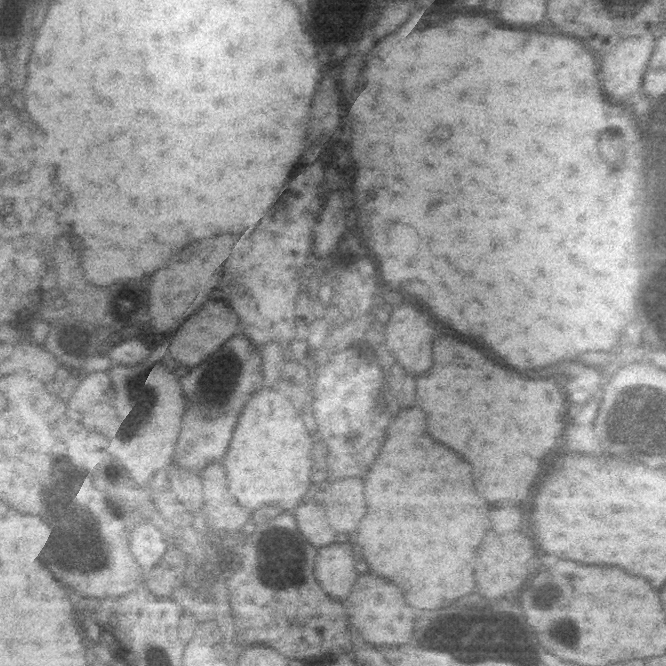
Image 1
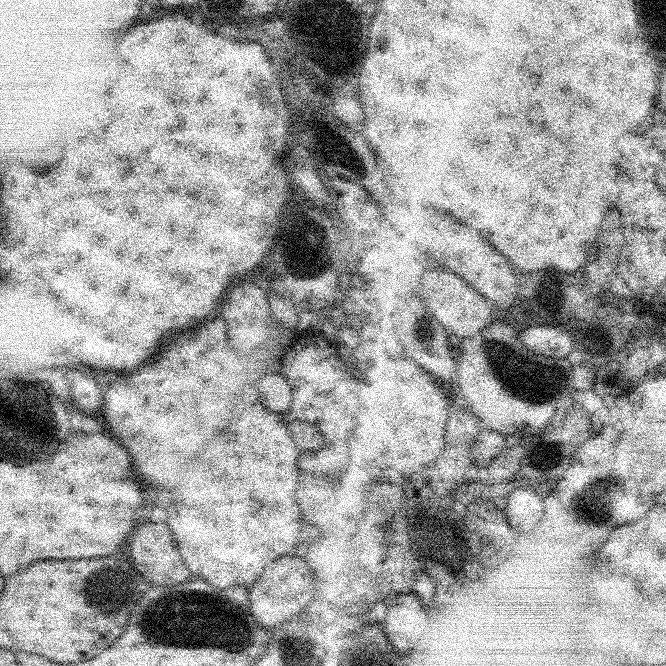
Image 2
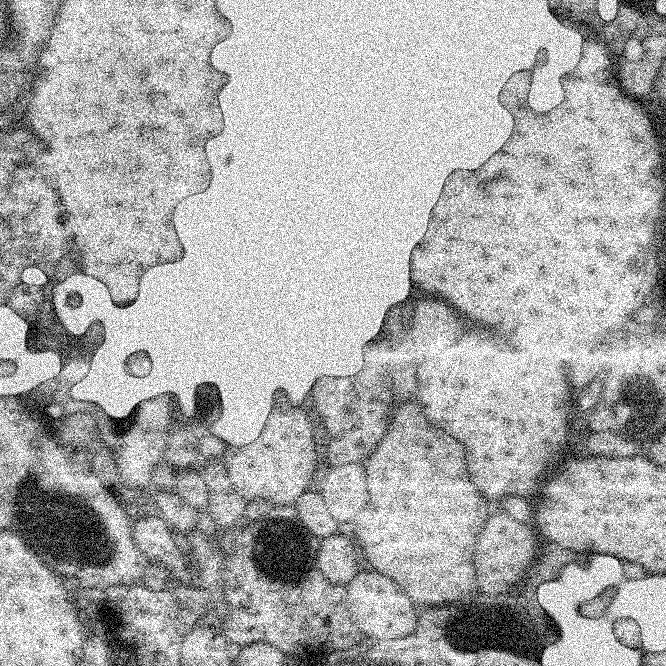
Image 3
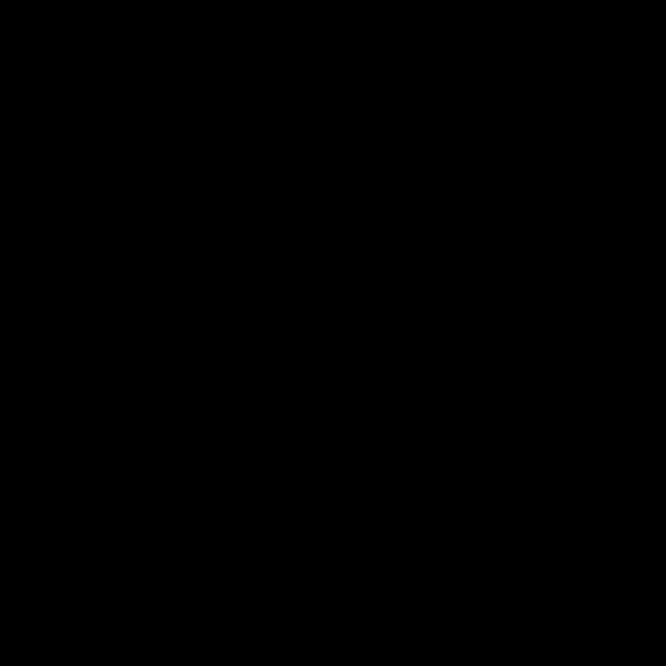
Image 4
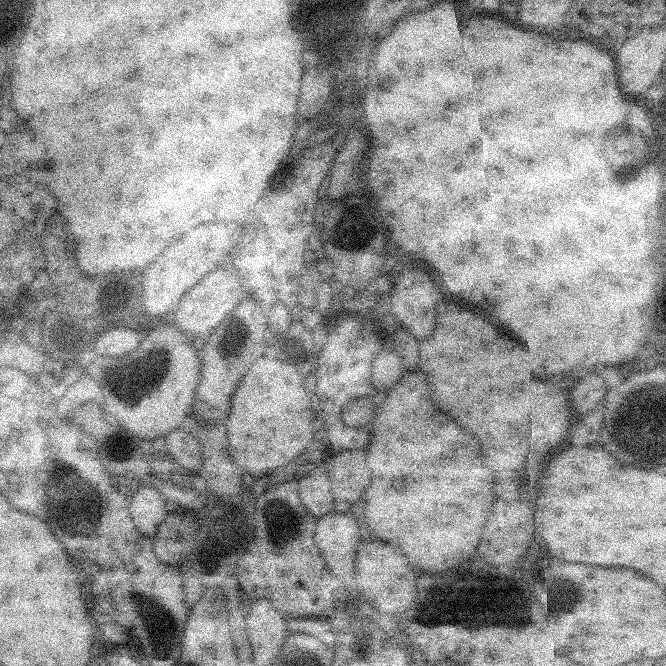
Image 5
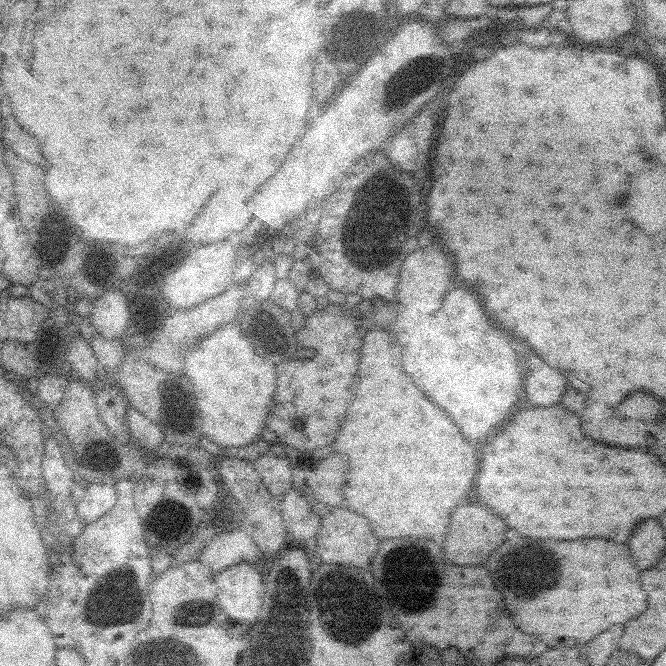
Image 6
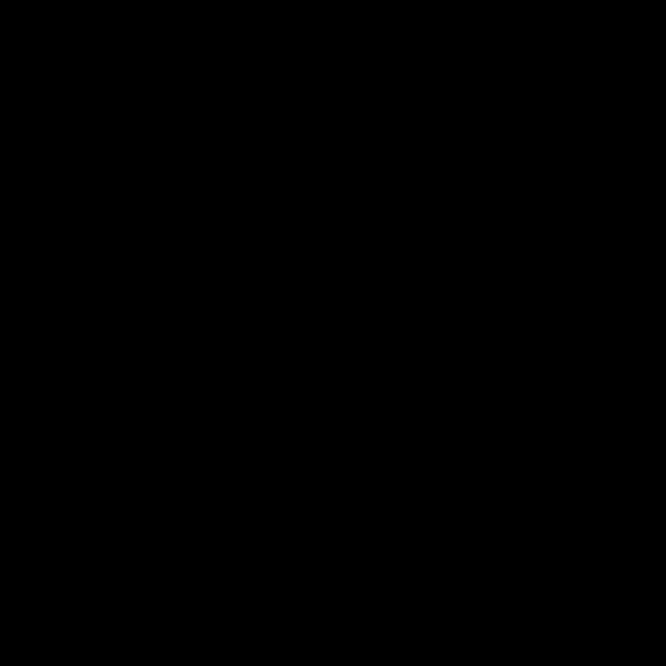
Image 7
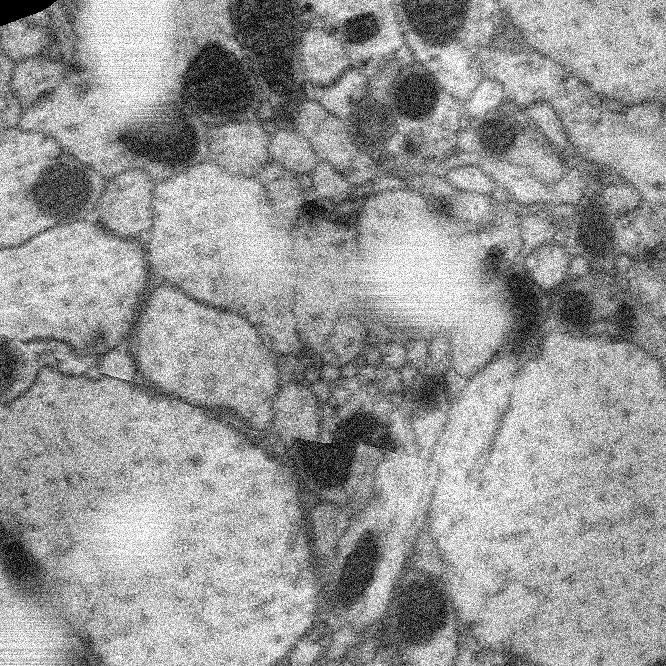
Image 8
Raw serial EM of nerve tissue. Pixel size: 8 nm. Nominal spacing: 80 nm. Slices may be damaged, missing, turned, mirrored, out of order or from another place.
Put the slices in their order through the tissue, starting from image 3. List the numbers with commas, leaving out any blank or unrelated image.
3, 1, 5, 2, 8, 6

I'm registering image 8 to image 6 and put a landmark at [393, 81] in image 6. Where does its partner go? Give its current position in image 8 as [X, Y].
[364, 584]

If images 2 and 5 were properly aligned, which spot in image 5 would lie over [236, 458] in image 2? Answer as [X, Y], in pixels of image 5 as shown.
[425, 434]

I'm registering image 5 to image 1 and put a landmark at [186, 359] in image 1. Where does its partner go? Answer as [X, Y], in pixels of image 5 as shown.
[193, 331]

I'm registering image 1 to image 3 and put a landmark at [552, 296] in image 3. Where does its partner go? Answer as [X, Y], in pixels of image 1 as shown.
[531, 309]

